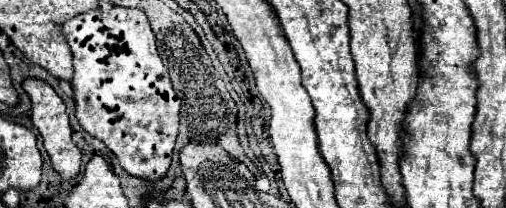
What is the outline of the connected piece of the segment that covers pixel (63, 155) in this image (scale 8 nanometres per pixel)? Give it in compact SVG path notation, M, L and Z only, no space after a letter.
M35 77L23 79L23 89L31 99L31 119L33 119L33 125L37 127L37 131L41 133L45 151L49 153L55 171L61 173L63 179L75 177L79 167L81 167L81 151L77 149L77 145L71 139L73 129L71 129L69 117L65 113L65 103L61 101L61 97L55 93L55 89L51 85L47 85L45 81L39 81Z

